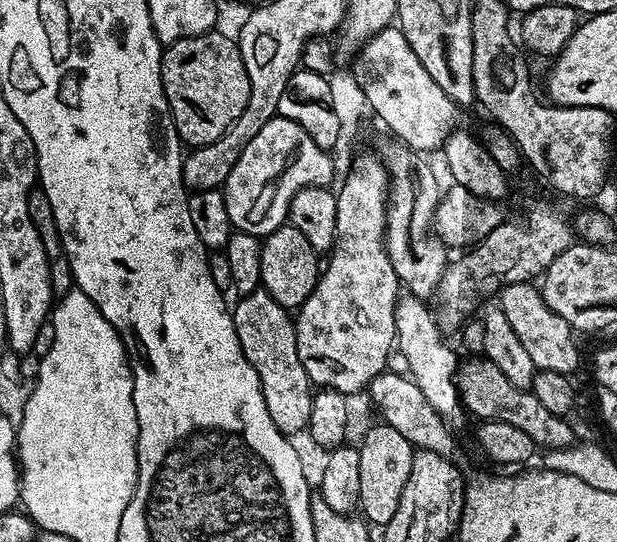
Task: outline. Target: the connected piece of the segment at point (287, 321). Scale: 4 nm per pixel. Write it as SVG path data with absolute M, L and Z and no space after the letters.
M263 288L236 299L232 307L235 336L243 348L243 356L251 360L251 368L259 372L263 400L267 400L267 412L275 420L278 428L287 435L296 435L296 430L304 431L311 420L311 404L314 387L299 360L297 328L290 311L284 310Z

